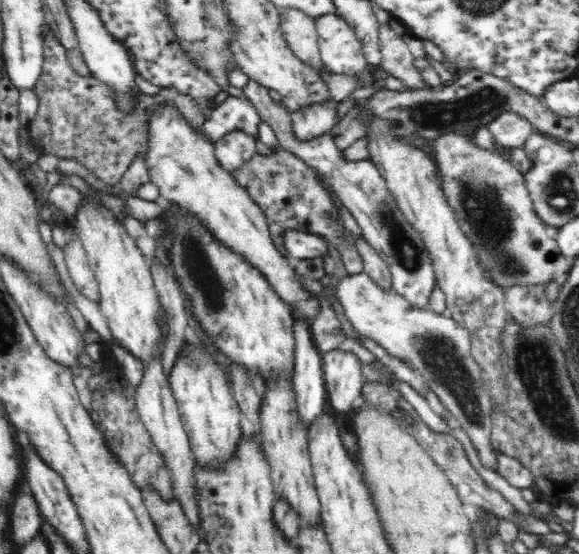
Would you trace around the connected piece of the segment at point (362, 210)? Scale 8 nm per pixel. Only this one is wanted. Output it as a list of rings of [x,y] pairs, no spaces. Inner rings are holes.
[[[250,79],[242,89],[244,96],[256,108],[261,121],[266,122],[273,130],[282,149],[292,152],[302,159],[310,168],[321,174],[327,185],[338,196],[342,205],[350,211],[356,219],[363,237],[374,252],[381,255],[389,267],[392,289],[408,300],[414,307],[426,309],[430,303],[430,293],[436,285],[435,271],[424,246],[420,234],[408,223],[403,213],[397,208],[395,197],[388,189],[386,180],[382,178],[376,163],[370,159],[363,161],[346,161],[339,148],[334,144],[333,134],[330,132],[312,139],[298,141],[292,130],[291,113],[284,105],[275,103],[269,95],[269,89],[260,82]]]

